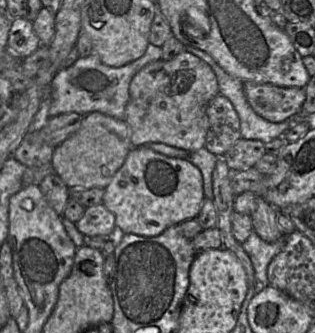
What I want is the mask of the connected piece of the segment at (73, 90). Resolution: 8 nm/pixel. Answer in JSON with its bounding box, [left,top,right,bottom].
[40,44,162,121]

